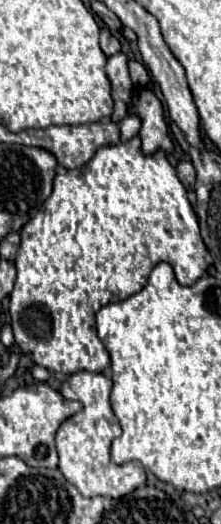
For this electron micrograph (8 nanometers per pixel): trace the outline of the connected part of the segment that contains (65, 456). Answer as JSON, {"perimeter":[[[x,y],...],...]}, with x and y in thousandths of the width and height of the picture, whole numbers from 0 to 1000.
{"perimeter":[[[394,706],[321,714],[267,737],[267,752],[285,760],[357,763],[376,771],[376,786],[330,790],[321,798],[303,798],[276,809],[276,817],[258,821],[258,832],[249,832],[249,847],[258,847],[258,863],[267,863],[276,905],[385,950],[421,950],[421,947],[548,950],[656,920],[656,897],[647,897],[638,882],[575,882],[575,885],[538,889],[493,878],[493,844],[548,828],[548,813],[493,771],[502,740],[511,740],[511,729],[484,714],[394,710]]]}

